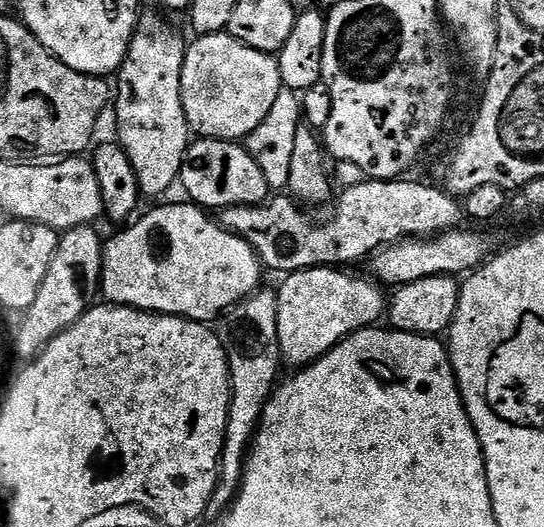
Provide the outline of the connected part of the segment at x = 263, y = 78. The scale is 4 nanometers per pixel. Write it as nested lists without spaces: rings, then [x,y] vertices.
[[[229,33],[199,35],[186,48],[180,77],[182,104],[191,132],[203,139],[245,140],[268,117],[282,92],[282,78],[274,55],[252,49]]]

